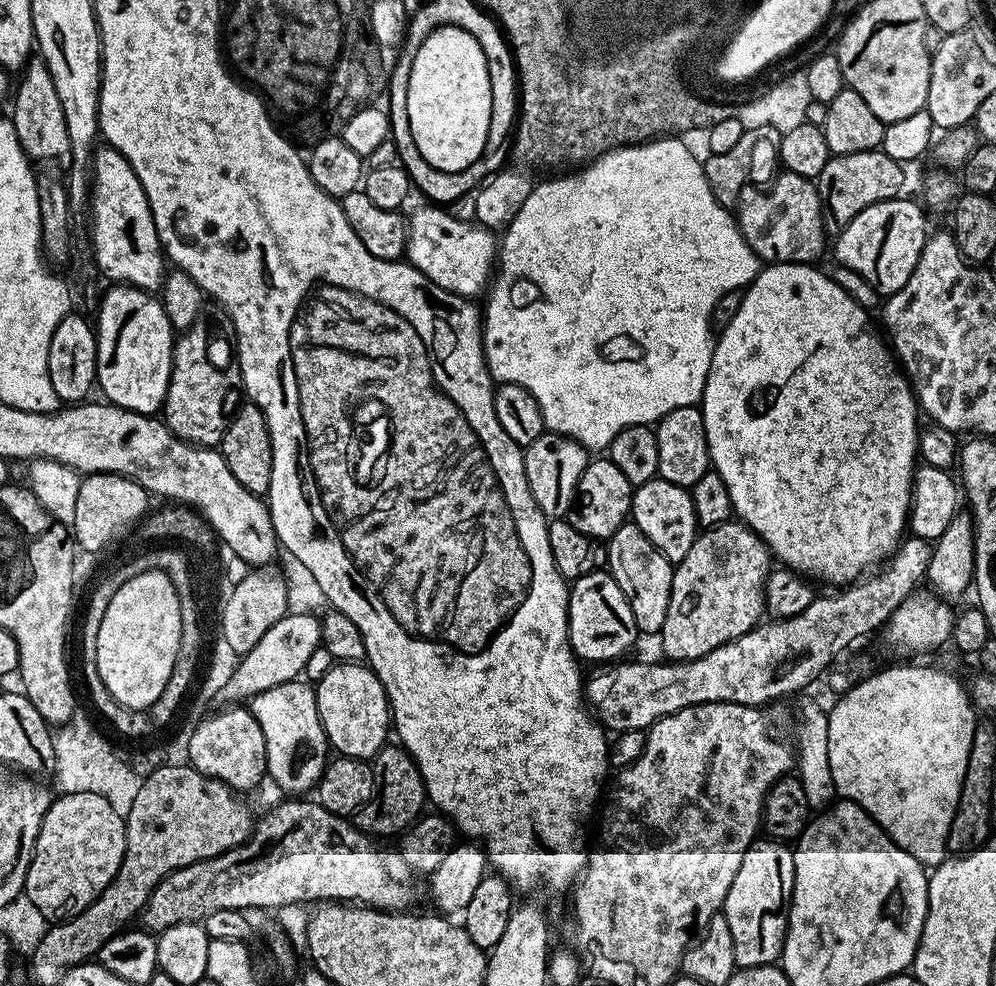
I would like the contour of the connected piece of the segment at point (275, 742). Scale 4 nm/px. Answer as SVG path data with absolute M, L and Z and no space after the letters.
M300 678L279 684L252 697L250 711L258 726L262 726L262 738L266 738L270 780L284 794L311 793L319 784L330 756L330 745L318 714L315 687Z

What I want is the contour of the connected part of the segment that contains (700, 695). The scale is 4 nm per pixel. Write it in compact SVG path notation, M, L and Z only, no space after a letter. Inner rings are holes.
M905 539L879 570L865 575L855 584L833 591L836 592L833 596L817 595L810 602L810 606L801 613L784 619L769 619L736 640L710 650L710 654L702 658L659 662L652 665L618 662L618 676L608 686L606 696L590 705L591 711L595 719L609 733L619 734L630 730L644 732L657 724L665 714L699 704L726 702L727 704L745 704L755 708L768 706L771 700L780 700L783 696L792 696L795 692L802 691L807 684L814 683L820 675L821 679L833 667L832 659L842 655L855 640L860 640L871 632L879 633L894 614L894 610L898 610L901 602L917 591L916 583L919 580L921 583L925 579L931 557L932 544L929 541Z

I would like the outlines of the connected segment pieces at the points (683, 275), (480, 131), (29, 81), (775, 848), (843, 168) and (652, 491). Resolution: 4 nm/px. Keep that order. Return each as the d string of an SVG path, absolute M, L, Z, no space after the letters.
M655 138L647 143L630 144L627 147L612 148L608 152L603 152L595 157L585 166L581 172L572 172L569 176L560 176L557 180L544 180L533 187L530 198L526 198L526 202L522 206L522 210L518 210L518 214L514 214L514 218L508 223L507 228L503 229L504 236L504 253L500 256L500 273L496 276L496 281L492 284L492 293L488 296L488 305L482 308L482 331L484 333L484 358L488 361L488 371L492 373L493 381L500 384L517 384L526 390L530 390L530 394L534 394L534 398L538 402L538 406L542 410L542 418L544 419L544 427L547 431L556 432L559 436L568 436L571 440L576 440L583 448L589 450L607 449L609 442L621 432L624 428L629 428L635 424L655 425L663 416L670 414L670 410L678 410L682 406L690 406L691 404L699 405L704 399L704 387L706 386L706 378L710 374L710 362L712 361L712 350L714 347L714 332L712 336L712 324L714 325L714 313L716 311L716 303L718 298L722 298L722 294L743 290L751 284L754 277L758 275L762 267L762 261L756 257L754 250L746 242L746 238L740 233L740 226L736 222L735 215L729 209L722 207L716 203L714 194L710 190L710 182L704 173L704 165L696 156L683 144L680 138Z
M447 24L445 28L435 28L426 42L418 46L408 76L406 110L413 140L430 167L438 171L464 171L485 154L491 122L490 74L486 54L469 32Z
M34 58L28 62L22 75L24 76L21 84L17 88L15 85L14 88L14 99L10 104L13 112L10 113L10 119L23 152L33 162L60 162L56 160L67 159L71 153L69 131L66 130L62 104L48 68L42 60Z
M771 838L757 839L746 850L746 858L742 858L742 866L738 866L738 874L730 886L730 894L726 894L722 909L730 926L730 938L734 938L737 969L776 964L781 959L793 890L792 848Z
M882 151L855 152L829 158L826 166L822 166L822 174L816 177L814 183L827 219L831 223L833 220L836 226L843 226L862 214L866 206L897 199L903 193L900 191L904 188L904 172L905 165L899 164Z
M659 478L639 485L633 491L630 520L673 566L680 564L682 558L686 558L698 535L691 491Z

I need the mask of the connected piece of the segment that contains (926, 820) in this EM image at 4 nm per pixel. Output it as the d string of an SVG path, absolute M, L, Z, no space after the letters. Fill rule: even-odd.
M900 662L897 668L884 668L881 672L873 671L871 674L865 675L863 678L856 681L847 692L843 693L839 697L840 700L836 705L833 706L832 712L827 713L828 717L828 753L830 754L830 774L834 778L834 786L836 787L837 793L845 800L853 800L856 805L862 810L866 810L868 815L876 821L876 825L884 831L884 833L889 836L889 838L898 845L902 850L908 851L914 856L921 864L925 866L935 866L941 864L944 859L949 855L948 850L948 835L950 834L950 826L954 822L954 810L958 806L958 798L962 794L962 782L966 778L966 766L968 765L968 759L970 758L970 746L974 742L974 734L976 733L976 726L978 723L978 712L976 708L973 707L972 698L969 695L969 689L965 687L964 684L960 685L954 677L948 672L943 672L940 668L919 668L919 663L916 662Z

